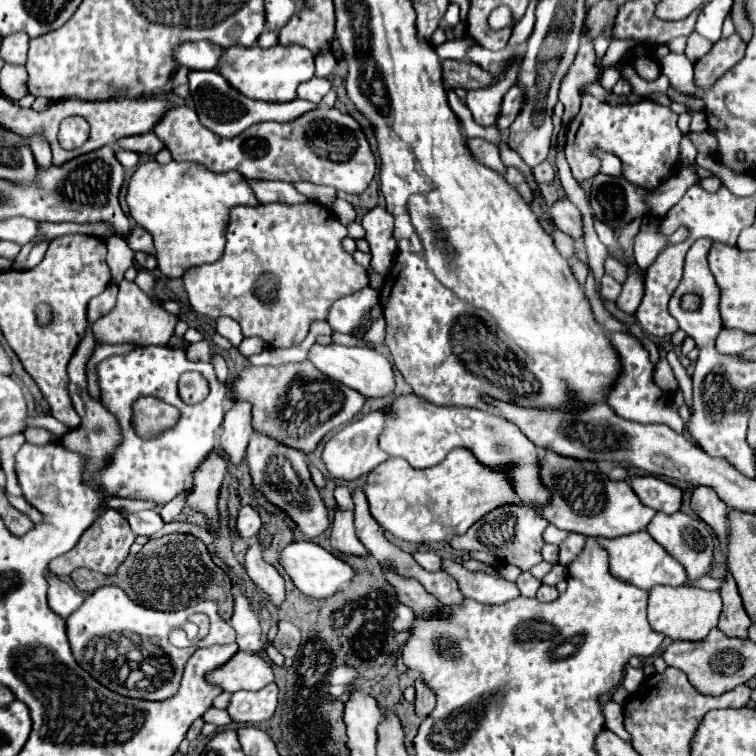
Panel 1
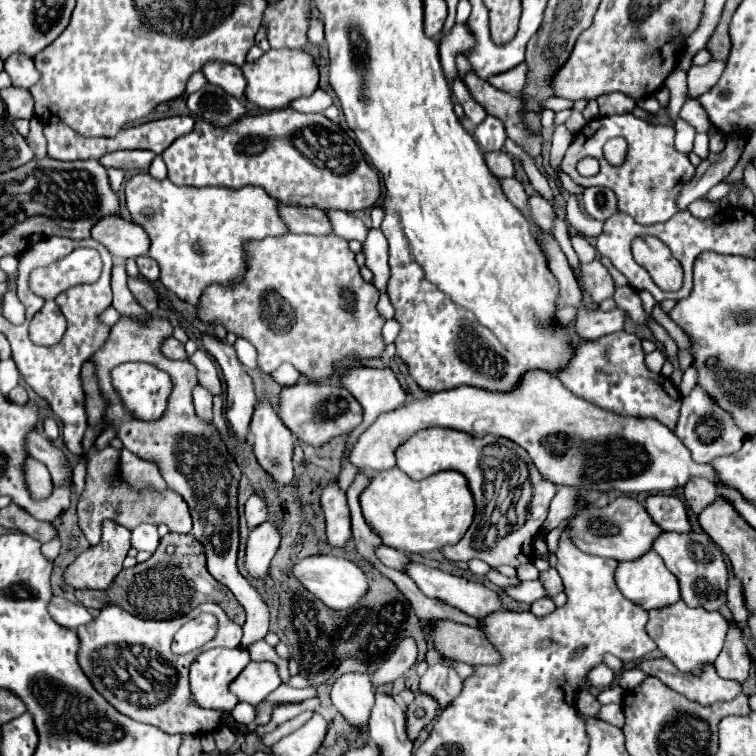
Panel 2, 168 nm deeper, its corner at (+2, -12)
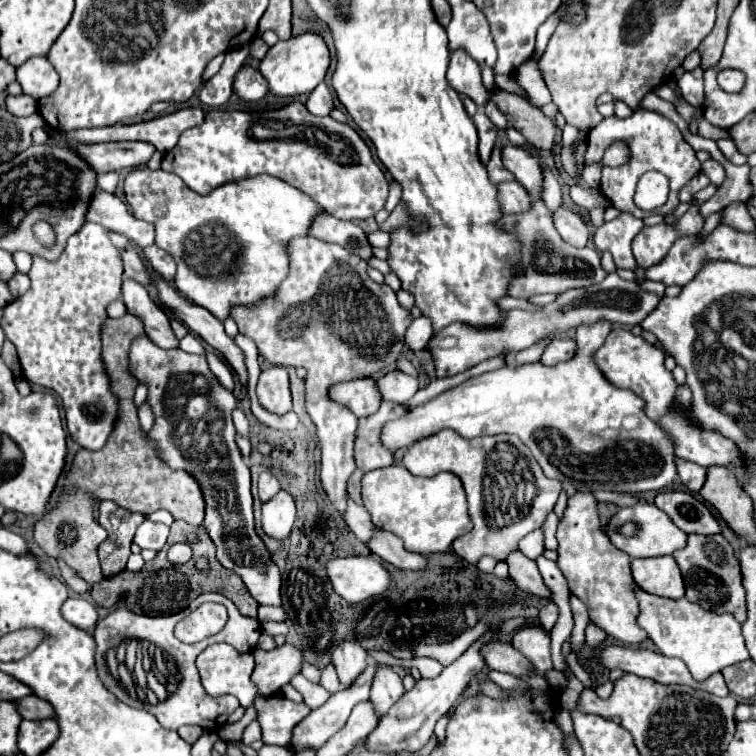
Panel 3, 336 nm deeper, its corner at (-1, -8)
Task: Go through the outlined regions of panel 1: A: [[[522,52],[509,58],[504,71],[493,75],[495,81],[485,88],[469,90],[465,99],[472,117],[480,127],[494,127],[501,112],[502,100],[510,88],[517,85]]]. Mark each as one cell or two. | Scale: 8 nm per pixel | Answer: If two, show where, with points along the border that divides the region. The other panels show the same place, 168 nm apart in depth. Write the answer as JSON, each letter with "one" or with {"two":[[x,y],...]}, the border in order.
{"A":"one"}

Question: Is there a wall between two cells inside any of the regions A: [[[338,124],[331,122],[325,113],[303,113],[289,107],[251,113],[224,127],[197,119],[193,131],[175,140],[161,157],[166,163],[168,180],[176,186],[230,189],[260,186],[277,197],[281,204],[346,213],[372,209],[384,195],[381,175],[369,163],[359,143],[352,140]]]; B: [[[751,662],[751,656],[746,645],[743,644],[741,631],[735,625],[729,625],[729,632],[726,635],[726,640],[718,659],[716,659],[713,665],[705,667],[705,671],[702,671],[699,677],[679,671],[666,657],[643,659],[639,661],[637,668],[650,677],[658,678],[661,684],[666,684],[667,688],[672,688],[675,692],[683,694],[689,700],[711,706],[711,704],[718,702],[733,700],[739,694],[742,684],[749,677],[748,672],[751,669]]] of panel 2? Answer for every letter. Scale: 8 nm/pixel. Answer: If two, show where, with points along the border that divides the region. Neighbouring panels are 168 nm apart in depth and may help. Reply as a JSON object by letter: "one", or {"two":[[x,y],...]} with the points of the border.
{"A":"one","B":{"two":[[713,665],[714,670],[721,677],[734,680],[741,685]]}}

